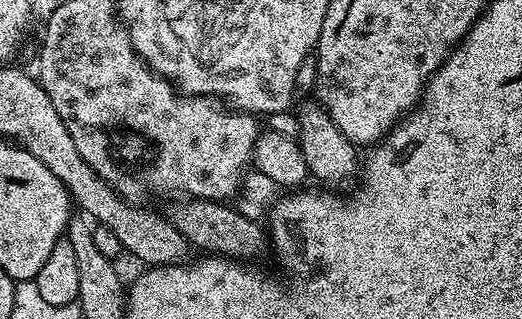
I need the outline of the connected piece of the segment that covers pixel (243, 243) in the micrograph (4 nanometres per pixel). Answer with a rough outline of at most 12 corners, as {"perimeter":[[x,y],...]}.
{"perimeter":[[186,198],[172,223],[203,253],[254,262],[263,225],[220,200]]}

